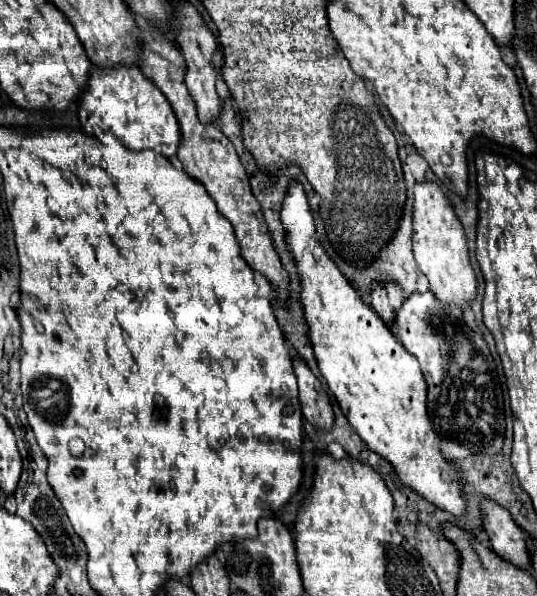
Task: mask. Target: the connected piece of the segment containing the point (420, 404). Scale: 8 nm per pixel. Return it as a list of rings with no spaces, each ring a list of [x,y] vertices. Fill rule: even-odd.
[[[298,180],[288,182],[280,208],[280,224],[284,228],[286,248],[298,270],[300,304],[320,374],[328,382],[348,422],[370,450],[394,464],[398,478],[406,486],[454,516],[464,514],[456,470],[440,454],[440,438],[428,420],[426,382],[418,360],[398,342],[370,304],[360,298],[316,240],[314,218]]]

